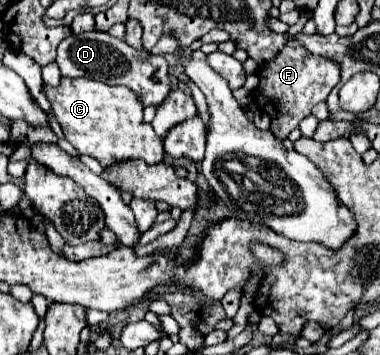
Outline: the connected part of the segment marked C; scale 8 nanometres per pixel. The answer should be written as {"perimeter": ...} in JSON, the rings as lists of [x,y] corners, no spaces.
{"perimeter":[[[62,78],[58,88],[44,86],[44,92],[66,140],[78,148],[80,154],[96,158],[104,168],[136,158],[146,164],[164,160],[162,138],[154,134],[152,124],[142,120],[142,102],[138,102],[138,96],[126,86],[108,86],[92,78]]]}

